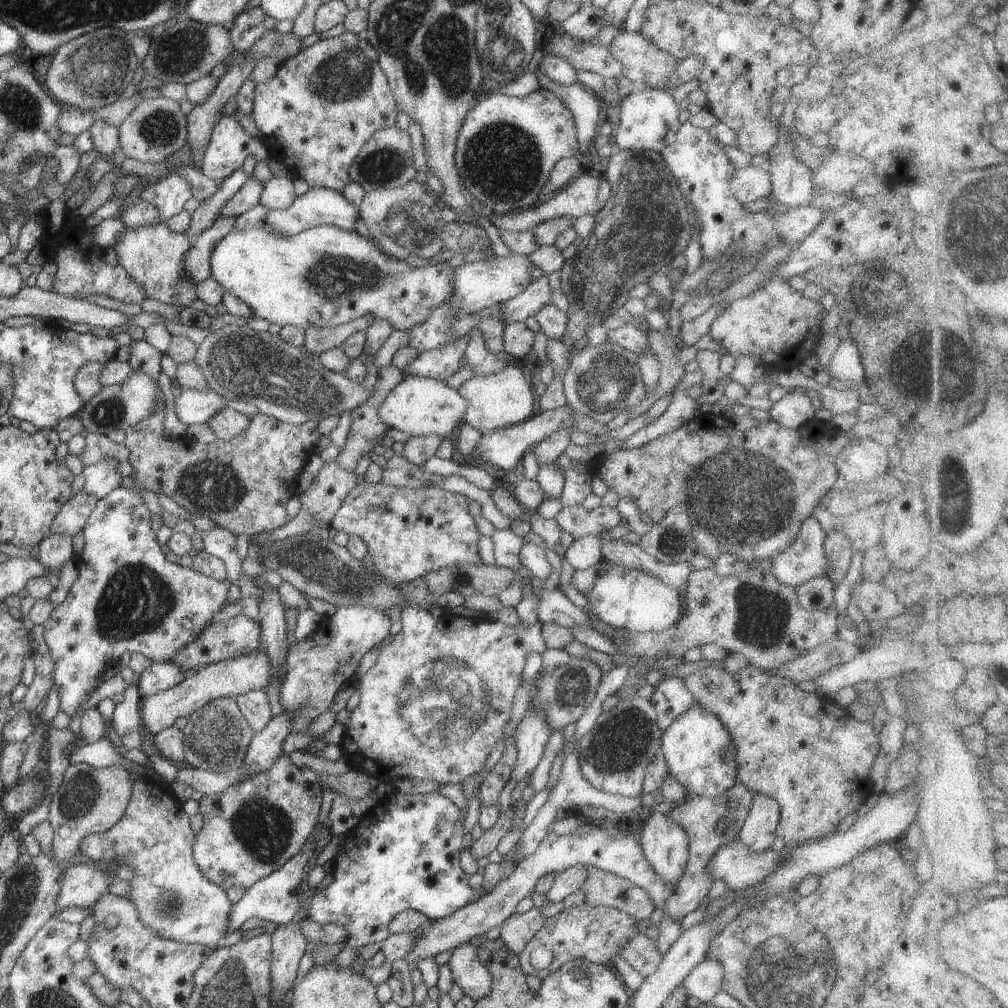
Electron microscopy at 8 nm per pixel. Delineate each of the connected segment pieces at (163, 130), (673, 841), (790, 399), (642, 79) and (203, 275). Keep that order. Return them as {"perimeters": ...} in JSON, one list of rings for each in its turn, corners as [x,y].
{"perimeters":[[[[159,96],[137,104],[137,108],[120,124],[119,148],[124,156],[142,163],[158,163],[178,152],[187,143],[187,116],[180,104]]],[[[653,812],[644,822],[639,840],[644,857],[666,884],[676,884],[684,876],[689,860],[689,838],[669,814]]],[[[787,393],[768,410],[770,418],[781,426],[799,428],[802,424],[815,420],[815,410],[811,397],[802,393]]],[[[622,30],[617,32],[616,38],[610,44],[610,52],[612,56],[622,61],[623,81],[635,88],[664,86],[666,78],[676,70],[676,66],[680,63],[670,54],[660,51],[646,38],[642,38],[637,32]]],[[[219,216],[215,223],[198,236],[192,248],[184,254],[182,268],[197,284],[211,276],[210,252],[236,224],[236,217]]]]}

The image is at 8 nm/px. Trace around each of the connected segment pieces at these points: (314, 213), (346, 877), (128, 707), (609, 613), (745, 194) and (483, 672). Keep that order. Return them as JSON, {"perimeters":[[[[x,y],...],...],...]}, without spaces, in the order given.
{"perimeters":[[[[332,188],[309,189],[306,194],[297,196],[296,200],[286,210],[269,210],[268,216],[263,220],[264,224],[282,236],[293,236],[304,230],[320,225],[336,226],[342,230],[356,231],[356,222],[360,219],[359,208],[342,195],[342,191]]],[[[394,790],[390,794],[387,794],[383,799],[380,799],[378,802],[378,805],[376,808],[372,809],[371,811],[366,813],[366,816],[362,818],[362,820],[352,829],[350,832],[347,834],[342,834],[341,836],[336,837],[341,837],[341,842],[340,846],[337,848],[337,852],[334,855],[334,857],[331,859],[332,862],[332,873],[331,875],[333,876],[332,882],[330,882],[330,885],[324,889],[319,894],[315,894],[312,896],[311,903],[306,911],[306,916],[305,919],[309,921],[314,921],[317,923],[320,923],[322,925],[326,925],[329,923],[335,923],[335,924],[340,924],[341,926],[344,926],[346,930],[348,930],[348,942],[346,943],[349,946],[352,946],[352,948],[360,948],[363,946],[366,946],[368,944],[376,944],[376,942],[383,942],[386,940],[386,938],[390,935],[390,932],[388,932],[388,924],[394,920],[394,916],[398,916],[400,912],[403,912],[404,910],[414,910],[416,912],[422,912],[426,918],[428,918],[429,922],[435,922],[435,921],[440,921],[441,919],[444,919],[448,917],[450,914],[453,914],[454,912],[457,912],[459,909],[462,909],[464,906],[467,906],[470,903],[476,902],[476,900],[480,900],[484,894],[488,894],[488,892],[482,892],[482,886],[479,889],[472,888],[469,884],[469,879],[470,879],[470,874],[466,874],[464,870],[462,870],[461,866],[461,857],[462,857],[462,852],[461,852],[461,846],[462,846],[462,836],[464,836],[464,813],[462,808],[458,807],[452,800],[449,800],[446,796],[442,796],[442,794],[406,794],[406,792],[399,792],[398,790]]],[[[138,683],[128,685],[124,696],[124,702],[116,705],[116,709],[112,713],[112,727],[122,738],[128,732],[139,732],[141,729],[138,704],[140,704],[142,697],[138,692]]],[[[610,561],[608,568],[596,577],[592,590],[585,594],[585,598],[588,598],[594,616],[598,616],[604,624],[632,633],[664,632],[683,616],[678,590],[666,586],[662,580],[644,570],[624,568]]],[[[744,166],[736,168],[731,183],[731,192],[740,204],[750,204],[771,193],[771,175],[765,166]]],[[[414,600],[408,602],[402,608],[400,622],[402,622],[400,632],[394,636],[394,640],[390,644],[382,648],[374,666],[367,670],[362,678],[358,679],[356,687],[360,693],[360,704],[352,710],[350,718],[344,723],[346,728],[344,728],[344,735],[339,744],[341,755],[346,756],[354,768],[358,768],[358,770],[362,770],[362,772],[366,772],[366,774],[370,774],[370,776],[374,776],[380,781],[391,784],[397,779],[407,777],[436,781],[439,784],[463,782],[464,779],[476,775],[480,771],[482,766],[487,763],[489,754],[492,752],[492,748],[496,746],[496,742],[504,736],[504,728],[506,728],[506,722],[510,720],[514,696],[521,684],[521,675],[527,655],[536,650],[542,655],[547,649],[541,632],[543,624],[536,620],[530,626],[523,622],[520,622],[518,626],[510,626],[504,624],[504,622],[488,618],[457,617],[451,615],[448,611],[444,612],[440,618],[432,618],[430,609],[418,606]]]]}

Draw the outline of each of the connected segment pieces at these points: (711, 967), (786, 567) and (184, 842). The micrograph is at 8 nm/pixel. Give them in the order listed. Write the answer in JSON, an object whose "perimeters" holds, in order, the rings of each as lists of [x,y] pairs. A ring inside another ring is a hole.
{"perimeters":[[[[706,958],[696,966],[683,982],[683,988],[689,996],[698,998],[710,1006],[710,1002],[723,986],[724,968],[722,962]]],[[[810,515],[801,524],[794,543],[784,553],[763,562],[761,569],[774,574],[780,584],[795,589],[812,578],[824,577],[828,566],[824,554],[826,538],[820,522]]],[[[134,776],[132,795],[124,815],[105,832],[92,832],[82,838],[80,852],[94,861],[116,860],[118,866],[130,866],[135,875],[128,880],[131,891],[126,895],[138,909],[140,922],[158,934],[162,940],[174,940],[184,944],[197,943],[214,950],[218,942],[226,936],[228,916],[232,903],[226,892],[218,884],[207,880],[193,861],[192,844],[194,832],[190,826],[190,816],[182,809],[183,803],[174,796],[171,786],[157,777]]]]}

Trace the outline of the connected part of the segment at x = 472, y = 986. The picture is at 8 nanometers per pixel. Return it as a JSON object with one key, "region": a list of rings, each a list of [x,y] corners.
{"region":[[[465,943],[453,951],[447,963],[452,970],[453,982],[475,1002],[488,996],[492,990],[492,974],[476,958],[475,947]]]}

